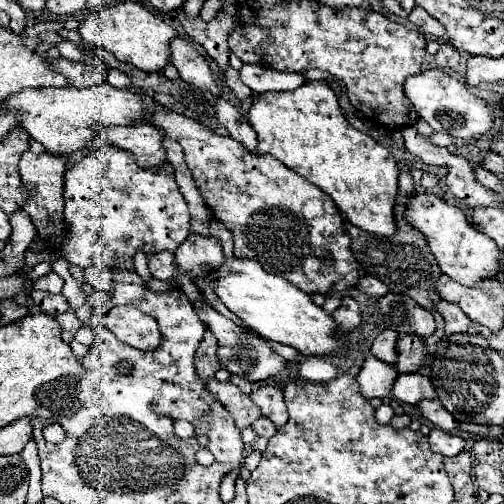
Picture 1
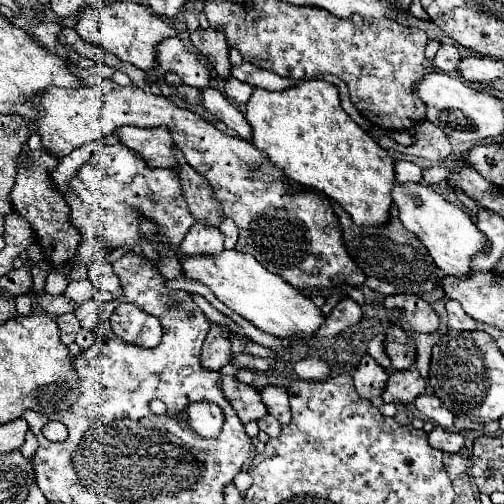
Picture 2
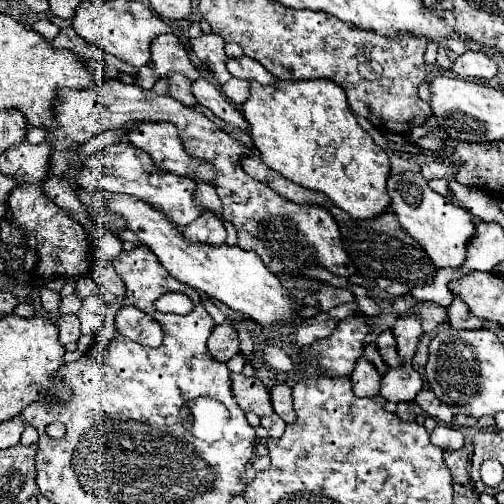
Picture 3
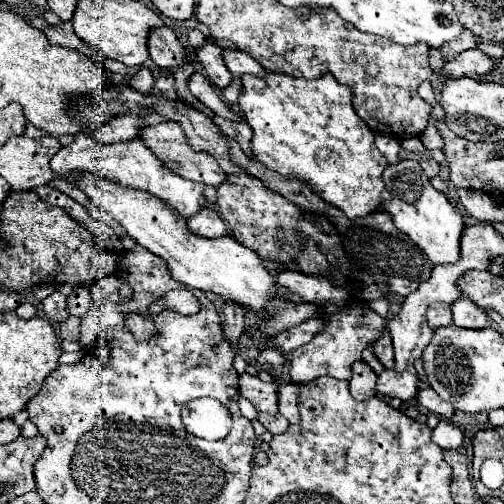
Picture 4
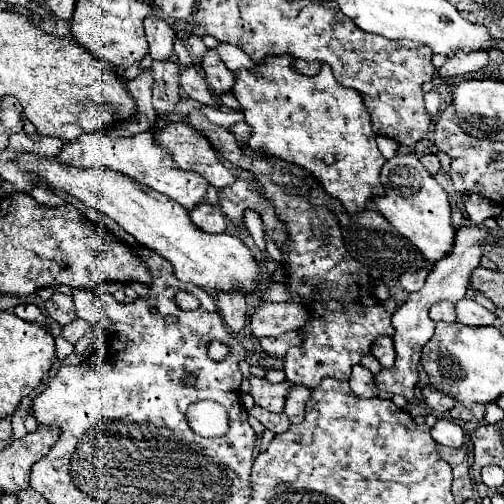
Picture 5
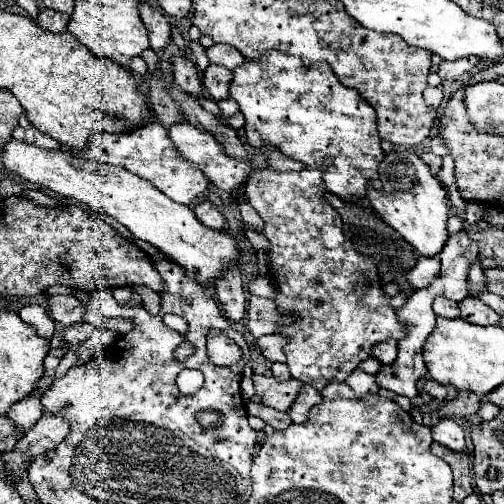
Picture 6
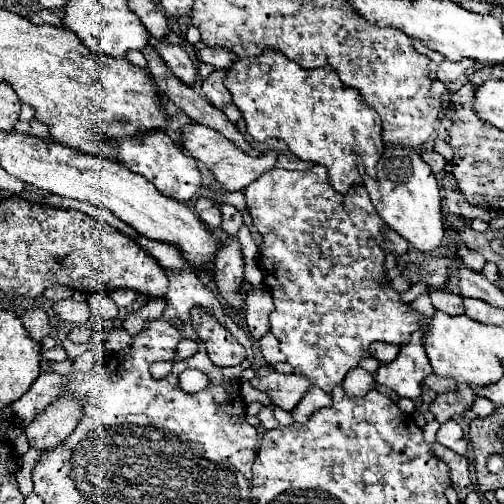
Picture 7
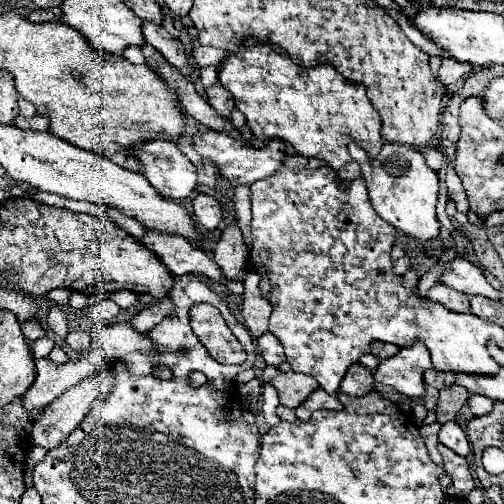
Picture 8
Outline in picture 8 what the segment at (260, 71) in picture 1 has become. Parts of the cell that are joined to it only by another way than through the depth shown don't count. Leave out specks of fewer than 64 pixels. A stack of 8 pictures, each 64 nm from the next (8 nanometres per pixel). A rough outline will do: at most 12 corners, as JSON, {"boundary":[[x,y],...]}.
{"boundary":[[196,46],[192,60],[198,66],[220,66],[226,52]]}

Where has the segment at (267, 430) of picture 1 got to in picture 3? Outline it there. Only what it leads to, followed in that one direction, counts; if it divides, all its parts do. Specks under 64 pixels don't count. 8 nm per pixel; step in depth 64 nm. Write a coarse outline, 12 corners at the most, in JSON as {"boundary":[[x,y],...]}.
{"boundary":[[276,414],[260,418],[270,438],[280,438],[284,420]]}

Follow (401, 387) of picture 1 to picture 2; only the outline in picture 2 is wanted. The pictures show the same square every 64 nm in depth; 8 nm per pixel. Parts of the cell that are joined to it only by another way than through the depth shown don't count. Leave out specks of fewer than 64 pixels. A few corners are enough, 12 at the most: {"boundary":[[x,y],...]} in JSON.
{"boundary":[[396,370],[388,378],[384,402],[414,402],[428,392],[418,370]]}

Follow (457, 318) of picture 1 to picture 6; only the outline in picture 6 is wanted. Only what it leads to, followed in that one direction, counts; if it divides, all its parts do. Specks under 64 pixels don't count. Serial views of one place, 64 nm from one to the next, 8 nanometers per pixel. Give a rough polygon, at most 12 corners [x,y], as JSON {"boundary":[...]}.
{"boundary":[[478,298],[458,302],[460,318],[492,326],[500,316]]}

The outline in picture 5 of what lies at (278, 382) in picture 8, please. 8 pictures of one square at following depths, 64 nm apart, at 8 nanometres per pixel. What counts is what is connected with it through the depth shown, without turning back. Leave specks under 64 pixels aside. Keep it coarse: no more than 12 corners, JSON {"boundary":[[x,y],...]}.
{"boundary":[[248,376],[250,396],[268,412],[282,412],[290,382]]}

